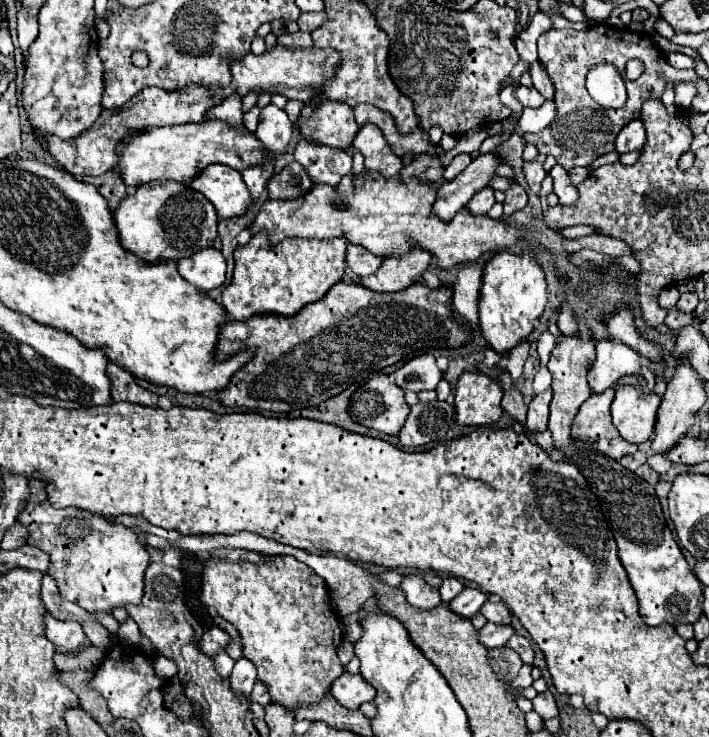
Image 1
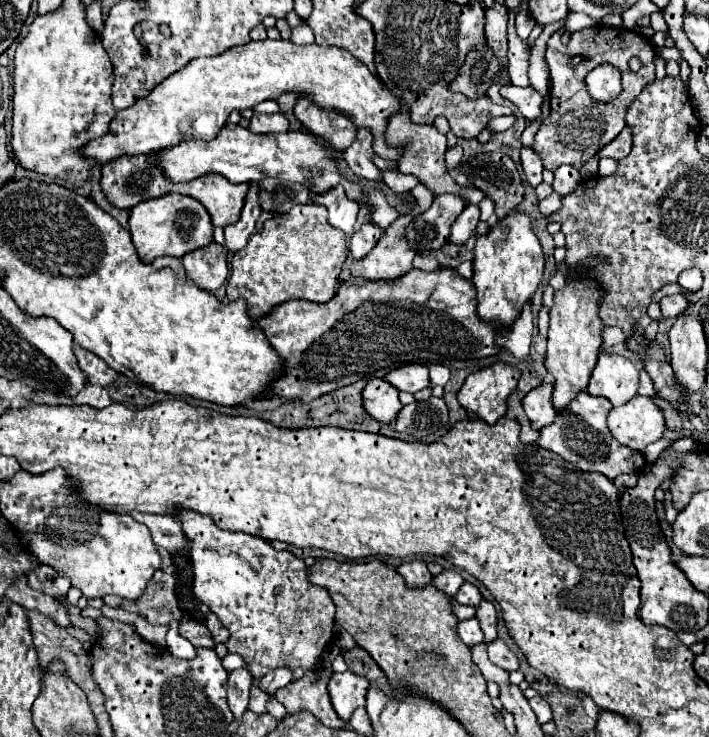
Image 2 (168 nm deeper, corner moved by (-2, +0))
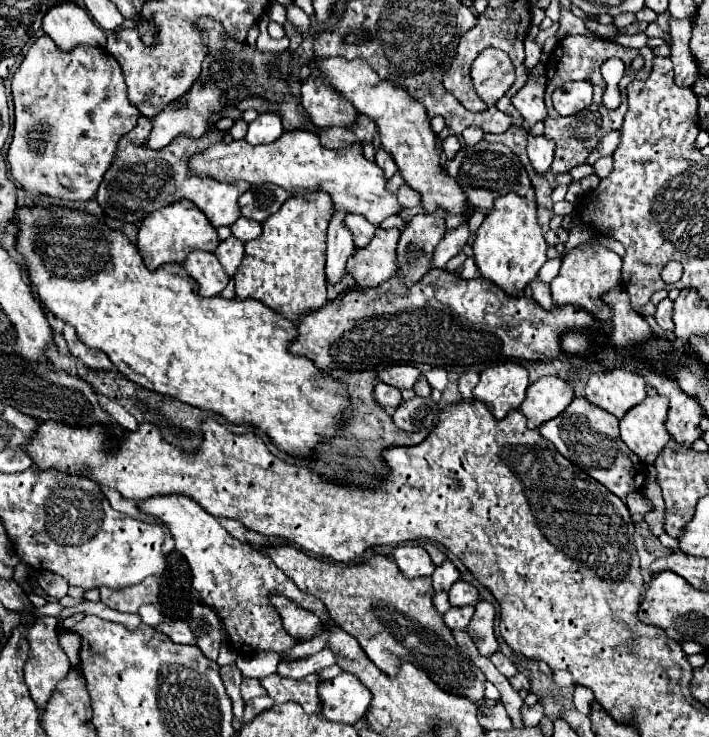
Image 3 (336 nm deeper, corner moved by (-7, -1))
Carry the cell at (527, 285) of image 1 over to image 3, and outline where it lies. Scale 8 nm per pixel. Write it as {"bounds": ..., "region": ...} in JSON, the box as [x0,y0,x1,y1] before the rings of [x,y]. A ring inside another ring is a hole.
{"bounds":[473,191,547,295],"region":[[[513,191],[497,197],[493,209],[485,215],[473,243],[475,263],[481,271],[481,277],[493,281],[509,295],[521,295],[529,281],[537,277],[541,265],[547,261],[545,257],[547,243],[543,239],[543,231],[537,221],[535,209],[537,209],[535,199],[531,201]]]}

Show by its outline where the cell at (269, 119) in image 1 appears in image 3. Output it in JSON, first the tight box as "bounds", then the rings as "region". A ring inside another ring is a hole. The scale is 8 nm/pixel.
{"bounds":[245,113,283,145],"region":[[[261,113],[253,123],[249,123],[245,141],[251,145],[261,145],[261,143],[273,143],[281,135],[283,135],[281,119],[273,113]]]}

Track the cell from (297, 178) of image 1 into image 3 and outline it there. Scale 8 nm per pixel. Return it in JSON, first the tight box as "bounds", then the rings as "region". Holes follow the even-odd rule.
{"bounds":[239,183,289,223],"region":[[[269,183],[251,185],[249,191],[239,197],[239,209],[243,217],[263,223],[269,215],[281,209],[285,199],[289,199],[289,193],[281,187],[273,187]]]}

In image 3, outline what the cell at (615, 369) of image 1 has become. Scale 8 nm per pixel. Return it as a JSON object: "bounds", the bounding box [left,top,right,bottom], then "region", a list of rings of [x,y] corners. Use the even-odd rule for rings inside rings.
{"bounds":[585,369,645,419],"region":[[[629,369],[599,371],[585,385],[585,399],[621,419],[645,399],[645,381]]]}

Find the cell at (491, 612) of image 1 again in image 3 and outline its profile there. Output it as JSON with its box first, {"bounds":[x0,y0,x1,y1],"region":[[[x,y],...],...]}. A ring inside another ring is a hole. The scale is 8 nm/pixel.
{"bounds":[467,601,499,655],"region":[[[479,601],[475,605],[475,613],[473,619],[467,627],[469,637],[473,639],[473,643],[477,645],[481,655],[493,655],[499,649],[499,643],[493,635],[493,617],[495,617],[495,609],[491,603],[487,601]]]}

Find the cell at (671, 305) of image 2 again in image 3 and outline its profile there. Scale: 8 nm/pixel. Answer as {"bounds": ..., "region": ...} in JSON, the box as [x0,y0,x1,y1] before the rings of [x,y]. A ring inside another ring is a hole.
{"bounds":[655,299,673,331],"region":[[[663,299],[659,305],[657,305],[657,311],[655,311],[655,321],[661,329],[665,331],[673,331],[673,319],[671,319],[671,313],[673,313],[673,301],[671,299]]]}

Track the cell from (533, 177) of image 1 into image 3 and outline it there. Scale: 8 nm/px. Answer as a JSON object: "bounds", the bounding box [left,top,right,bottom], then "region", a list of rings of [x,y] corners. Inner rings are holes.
{"bounds":[527,133,555,173],"region":[[[529,133],[527,155],[529,155],[533,167],[539,173],[545,173],[551,167],[551,163],[553,163],[553,151],[555,151],[555,143],[551,139],[547,139],[545,135],[531,135]]]}

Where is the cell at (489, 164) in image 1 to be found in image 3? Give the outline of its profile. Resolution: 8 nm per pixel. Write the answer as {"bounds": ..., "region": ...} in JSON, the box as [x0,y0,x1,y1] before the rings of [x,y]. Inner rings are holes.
{"bounds":[397,211,445,287],"region":[[[435,211],[433,215],[425,215],[425,213],[415,215],[411,223],[405,227],[397,245],[397,273],[403,275],[405,287],[411,287],[429,271],[429,259],[433,257],[433,247],[437,247],[443,235],[445,235],[445,215],[441,215],[441,211]]]}

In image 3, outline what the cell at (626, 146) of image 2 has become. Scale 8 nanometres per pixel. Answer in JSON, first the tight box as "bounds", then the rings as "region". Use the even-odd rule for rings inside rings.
{"bounds":[587,131,619,165],"region":[[[611,131],[611,133],[609,133],[609,135],[605,135],[603,139],[599,139],[597,147],[589,153],[587,163],[589,163],[589,165],[593,165],[599,157],[605,157],[605,155],[613,153],[613,151],[617,149],[617,143],[619,143],[619,131]]]}

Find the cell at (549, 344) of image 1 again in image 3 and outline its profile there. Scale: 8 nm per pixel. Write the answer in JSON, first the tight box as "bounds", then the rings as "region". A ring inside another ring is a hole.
{"bounds":[529,277,553,309],"region":[[[539,277],[533,279],[533,283],[529,283],[533,299],[543,307],[543,309],[551,309],[553,307],[553,299],[551,299],[551,287],[549,283],[543,283]]]}

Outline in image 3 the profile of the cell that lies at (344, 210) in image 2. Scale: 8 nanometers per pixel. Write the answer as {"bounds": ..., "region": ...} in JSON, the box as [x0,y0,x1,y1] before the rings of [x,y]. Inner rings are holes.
{"bounds":[325,213,355,287],"region":[[[333,213],[333,219],[329,223],[327,233],[327,263],[325,263],[325,275],[327,275],[327,287],[337,285],[345,275],[345,261],[355,251],[353,239],[349,239],[349,231],[341,227],[341,219],[345,213]]]}

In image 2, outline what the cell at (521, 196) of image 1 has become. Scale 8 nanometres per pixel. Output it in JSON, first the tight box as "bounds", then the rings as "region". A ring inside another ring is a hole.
{"bounds":[462,152,524,218],"region":[[[490,152],[490,154],[474,154],[470,158],[462,160],[462,174],[468,174],[470,180],[476,184],[476,188],[484,190],[488,198],[492,198],[496,202],[496,216],[504,218],[508,216],[508,212],[516,210],[518,204],[524,200],[524,186],[520,180],[520,174],[512,162],[510,156],[500,154],[500,152]]]}

